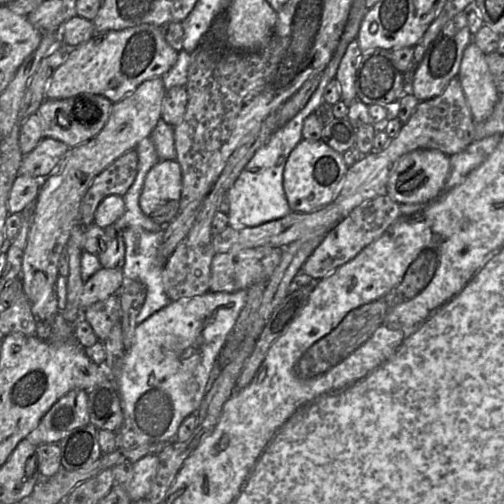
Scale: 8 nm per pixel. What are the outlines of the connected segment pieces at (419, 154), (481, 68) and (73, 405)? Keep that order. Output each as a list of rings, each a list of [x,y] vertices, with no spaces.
[[[418,149],[402,156],[392,169],[386,195],[398,204],[428,203],[437,197],[450,172],[450,157],[437,150]]]
[[[472,41],[464,50],[457,78],[468,103],[474,123],[486,120],[499,99],[486,55]]]
[[[74,389],[62,396],[48,410],[26,438],[36,447],[41,444],[59,443],[72,431],[89,423],[87,391]]]

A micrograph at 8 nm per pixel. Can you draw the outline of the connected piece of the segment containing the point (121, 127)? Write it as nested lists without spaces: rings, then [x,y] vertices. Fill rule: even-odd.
[[[162,77],[141,83],[131,94],[114,103],[103,129],[89,141],[70,148],[58,168],[40,180],[40,190],[31,206],[31,224],[23,252],[21,281],[31,305],[55,293],[60,256],[65,253],[72,229],[80,224],[80,204],[93,179],[116,159],[135,149],[156,127],[166,90]]]

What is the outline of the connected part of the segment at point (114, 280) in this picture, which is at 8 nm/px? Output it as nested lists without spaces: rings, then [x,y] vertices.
[[[101,267],[96,273],[94,273],[88,280],[86,280],[83,284],[83,291],[80,297],[80,311],[82,311],[82,317],[83,317],[83,311],[91,304],[97,301],[105,300],[110,295],[118,293],[119,289],[123,284],[123,281],[124,281],[124,277],[123,277],[122,269],[108,269],[103,267]]]

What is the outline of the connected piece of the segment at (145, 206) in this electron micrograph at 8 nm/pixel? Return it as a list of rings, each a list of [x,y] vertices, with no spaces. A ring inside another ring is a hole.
[[[160,160],[147,173],[139,206],[153,222],[166,226],[179,213],[182,171],[176,160]]]

